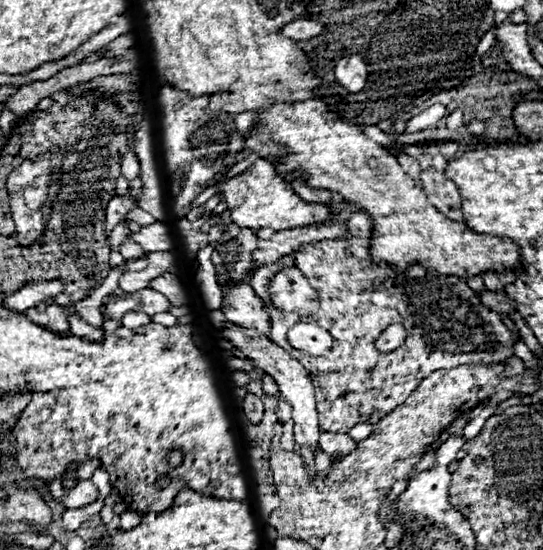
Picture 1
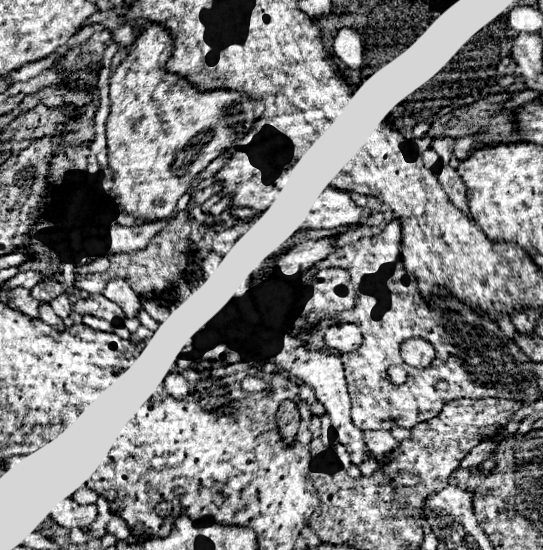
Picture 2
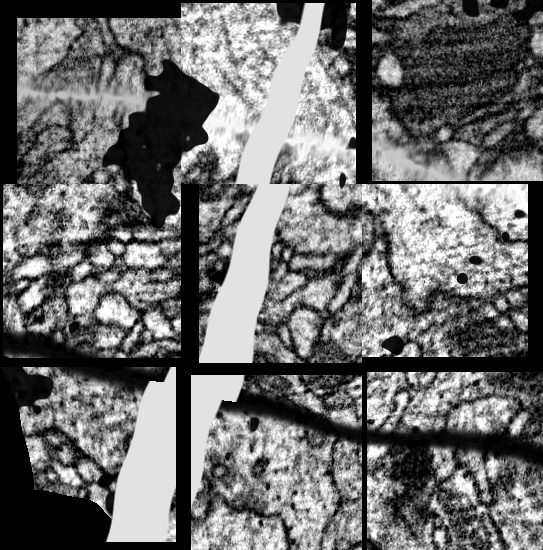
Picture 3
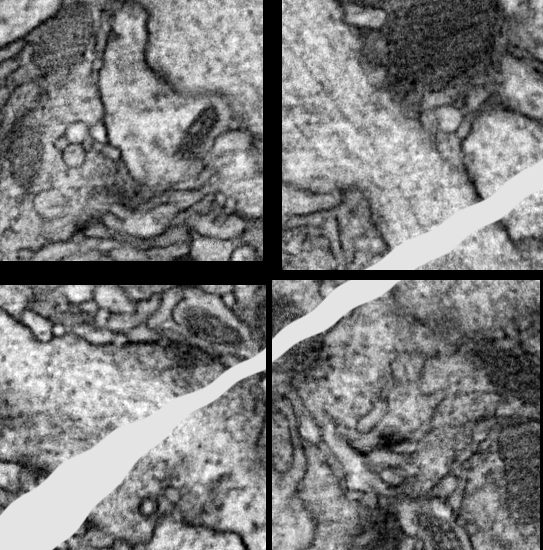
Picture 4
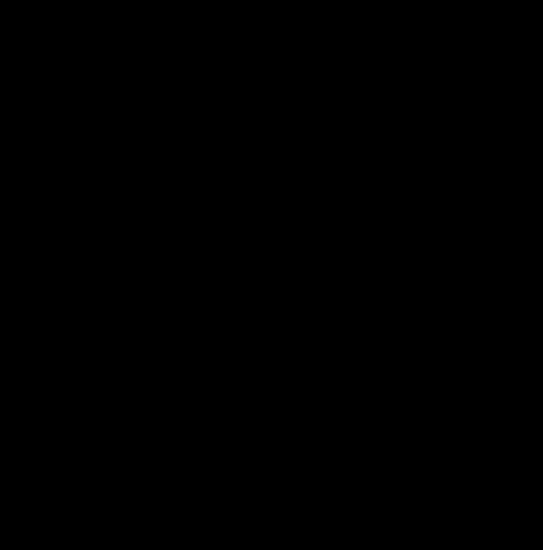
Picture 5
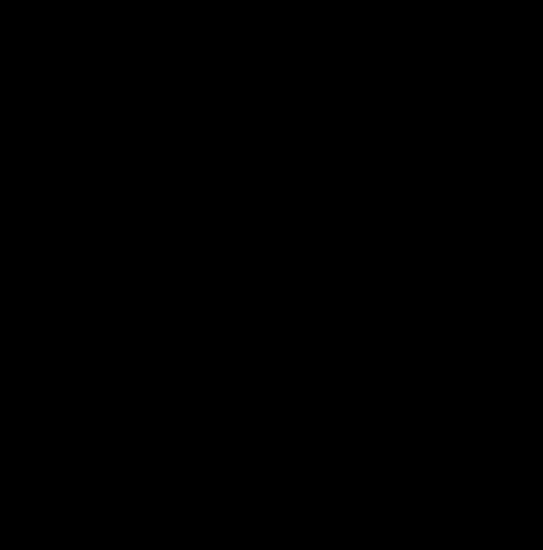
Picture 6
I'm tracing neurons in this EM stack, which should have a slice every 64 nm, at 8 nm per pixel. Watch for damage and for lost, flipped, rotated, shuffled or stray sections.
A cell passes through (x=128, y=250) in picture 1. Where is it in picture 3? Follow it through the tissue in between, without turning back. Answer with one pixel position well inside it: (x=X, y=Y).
(x=99, y=254)

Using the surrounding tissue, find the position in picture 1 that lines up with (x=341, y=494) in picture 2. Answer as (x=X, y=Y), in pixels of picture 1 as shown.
(x=300, y=503)

